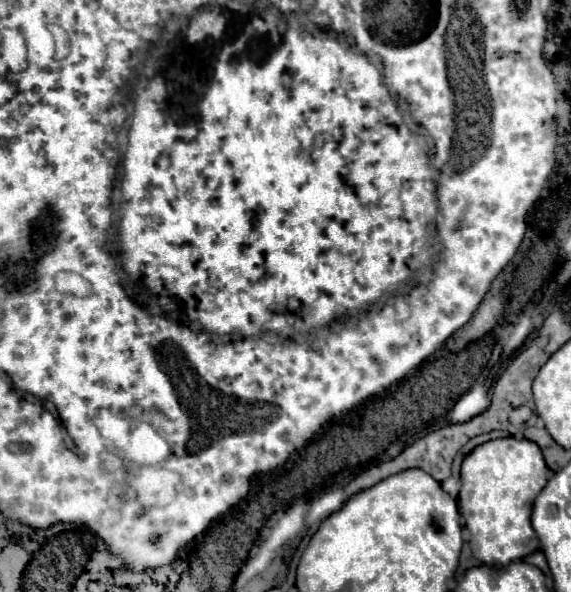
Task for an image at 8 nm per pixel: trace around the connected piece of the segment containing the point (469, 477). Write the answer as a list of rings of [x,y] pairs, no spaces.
[[[493,439],[475,447],[461,465],[459,513],[471,533],[471,551],[485,565],[503,569],[515,559],[523,559],[539,549],[539,539],[531,527],[533,501],[547,485],[549,467],[539,445],[527,439]]]

